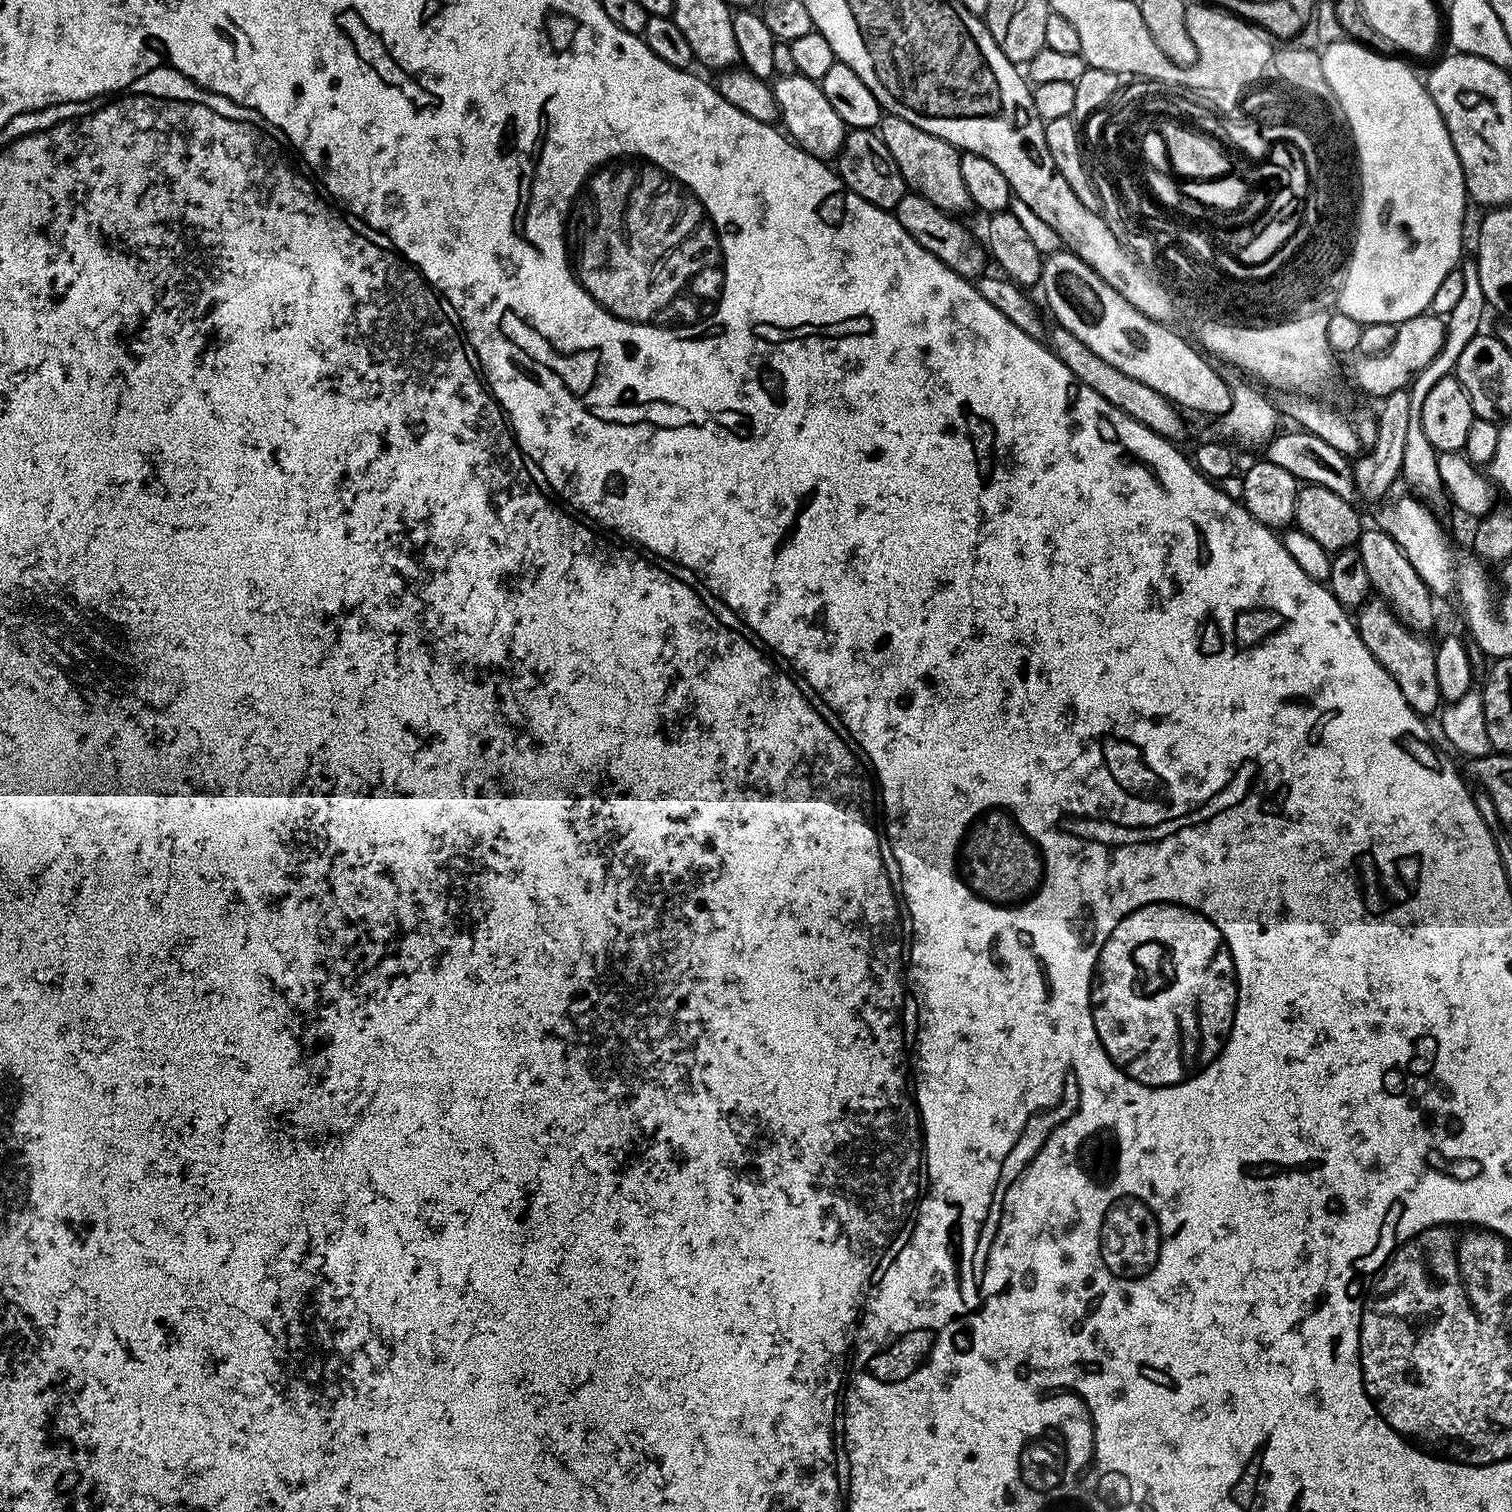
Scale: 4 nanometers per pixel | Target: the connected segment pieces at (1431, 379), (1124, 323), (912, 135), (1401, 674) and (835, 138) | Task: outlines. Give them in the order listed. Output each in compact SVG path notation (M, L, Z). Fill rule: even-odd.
M1465 259L1459 271L1462 274L1462 295L1454 306L1454 310L1450 310L1450 314L1446 318L1442 346L1438 350L1438 354L1434 354L1430 358L1429 364L1422 371L1416 373L1407 389L1410 400L1410 426L1406 429L1406 444L1403 447L1402 480L1412 487L1409 488L1411 495L1433 510L1440 510L1444 500L1446 504L1446 493L1442 477L1438 474L1436 447L1432 445L1430 438L1426 438L1426 430L1422 430L1422 422L1420 421L1422 402L1426 402L1426 394L1430 394L1430 390L1434 390L1434 386L1438 386L1438 382L1442 382L1442 378L1455 373L1458 358L1462 358L1462 350L1466 350L1466 346L1470 346L1470 342L1475 336L1481 335L1480 323L1484 320L1484 312L1486 313L1486 301L1482 294L1482 282L1478 278L1478 266L1475 259Z
M1075 252L1051 253L1045 259L1040 284L1048 299L1047 311L1056 315L1055 323L1070 330L1074 338L1086 342L1098 358L1106 358L1110 366L1118 366L1122 374L1146 382L1150 390L1158 390L1158 394L1184 410L1205 412L1212 418L1230 410L1232 389L1229 381L1224 381L1195 347L1192 349L1174 329L1168 328L1172 326L1146 318L1146 314L1130 306L1114 286L1102 282L1102 278L1098 278L1098 274L1094 274Z
M885 115L878 125L878 134L886 142L890 154L894 154L894 162L898 162L898 170L902 170L902 178L908 183L911 191L924 196L934 206L949 214L961 214L973 207L970 190L966 190L966 182L962 178L961 153L950 142L938 138L934 134L926 134L926 130L918 130L914 122L906 122L906 118Z
M1379 598L1369 599L1363 605L1356 616L1356 625L1362 642L1370 654L1385 670L1394 678L1398 690L1402 690L1402 698L1421 718L1439 709L1442 699L1439 694L1438 679L1435 674L1436 648L1428 645L1427 639L1421 638L1412 629L1405 627L1383 600Z
M799 74L795 76L780 76L775 81L776 104L780 107L780 120L785 133L804 152L828 162L839 157L840 147L844 145L846 126L842 118L838 118L834 106L826 99L826 94L819 83Z

